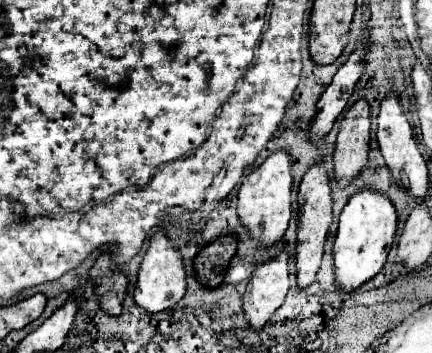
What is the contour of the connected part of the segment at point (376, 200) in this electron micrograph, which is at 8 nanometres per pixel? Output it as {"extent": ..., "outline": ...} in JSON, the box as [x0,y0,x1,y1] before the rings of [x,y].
{"extent":[334,187,398,291],"outline":[[[366,187],[366,189],[356,191],[348,199],[340,215],[338,235],[334,243],[336,283],[344,291],[354,291],[362,283],[370,281],[382,269],[382,265],[386,263],[388,251],[392,247],[394,235],[396,235],[396,225],[398,225],[398,215],[386,193]]]}

